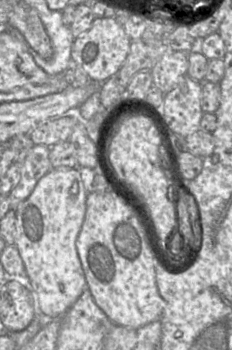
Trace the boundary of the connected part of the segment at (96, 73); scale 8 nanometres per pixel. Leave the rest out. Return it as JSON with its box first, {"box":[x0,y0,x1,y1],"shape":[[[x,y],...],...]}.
{"box":[71,18,131,83],"shape":[[[96,18],[85,33],[74,39],[71,58],[93,82],[103,83],[119,71],[129,54],[130,44],[131,39],[114,18]]]}

